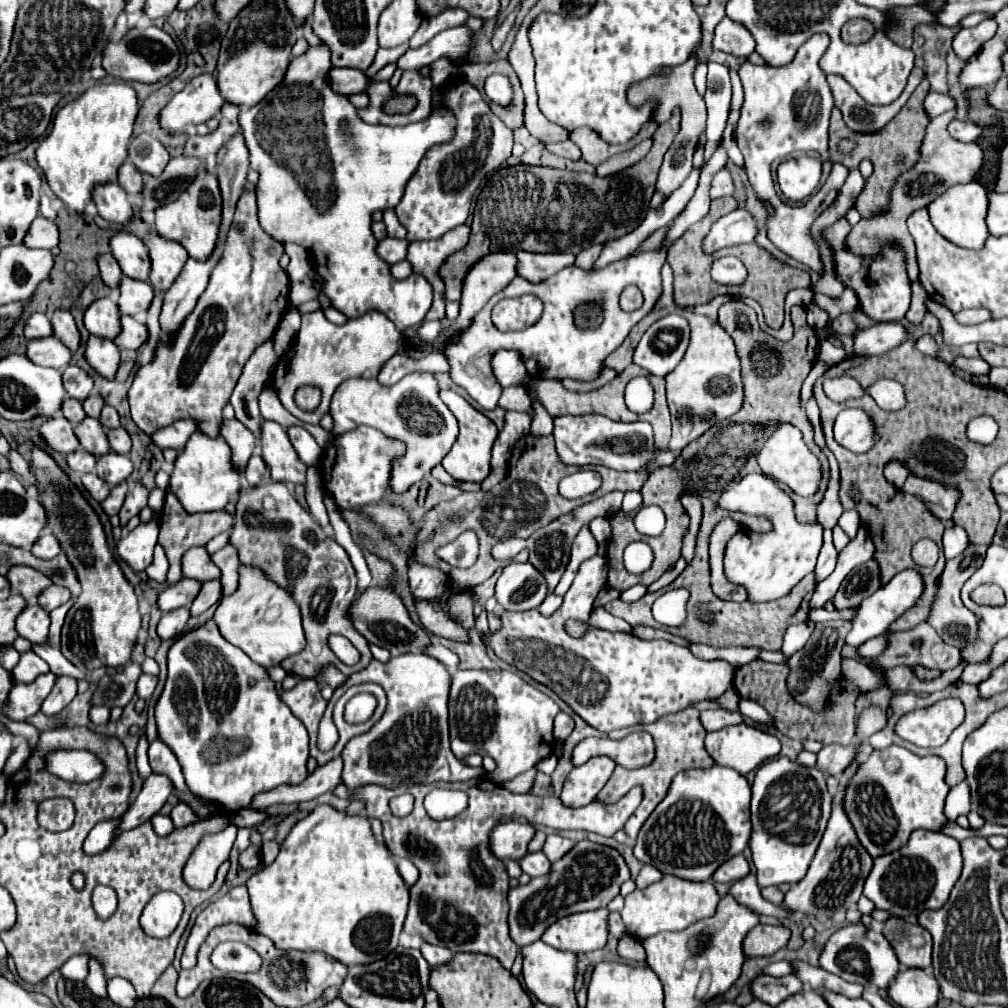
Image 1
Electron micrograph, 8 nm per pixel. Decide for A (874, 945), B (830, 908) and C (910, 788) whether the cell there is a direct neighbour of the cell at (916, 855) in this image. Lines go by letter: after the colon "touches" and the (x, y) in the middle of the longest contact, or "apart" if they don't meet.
A: apart
B: touches (867, 877)
C: touches (907, 842)

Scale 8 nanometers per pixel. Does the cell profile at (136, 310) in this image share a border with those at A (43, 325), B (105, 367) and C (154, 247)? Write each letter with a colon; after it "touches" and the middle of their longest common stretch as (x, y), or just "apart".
A: apart
B: apart
C: touches (151, 285)

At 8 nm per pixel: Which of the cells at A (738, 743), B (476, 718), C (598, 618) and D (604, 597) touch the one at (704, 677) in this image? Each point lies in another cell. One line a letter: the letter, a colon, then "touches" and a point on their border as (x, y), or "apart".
A: apart
B: touches (527, 674)
C: touches (611, 630)
D: touches (597, 594)

